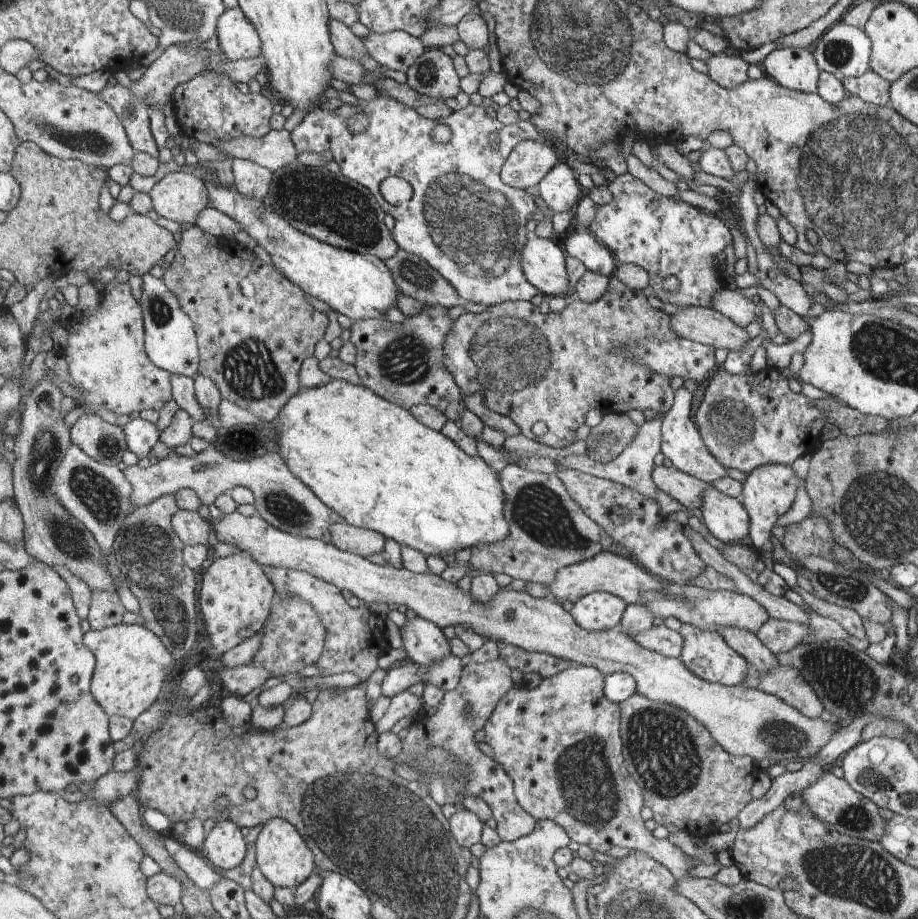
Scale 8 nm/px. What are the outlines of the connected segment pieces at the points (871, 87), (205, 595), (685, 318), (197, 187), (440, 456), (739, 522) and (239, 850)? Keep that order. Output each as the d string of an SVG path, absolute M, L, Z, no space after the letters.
M868 70L861 77L847 77L841 81L848 94L860 97L873 105L889 105L891 83L877 72Z
M236 553L215 559L208 569L202 571L200 578L202 586L199 590L198 604L212 646L210 648L212 654L205 655L205 658L207 664L214 665L217 659L232 647L260 634L270 614L274 586L253 558L246 558Z
M683 306L671 316L671 325L678 338L729 351L742 351L752 340L742 325L712 307Z
M186 172L169 173L162 178L149 192L153 209L159 214L164 216L168 220L174 220L174 222L190 222L194 224L196 217L208 204L208 192L206 187L202 184L202 179L199 179L196 175Z
M332 379L328 384L319 387L301 386L299 391L291 396L280 410L273 424L277 431L278 454L283 457L287 467L304 484L307 484L308 488L311 488L312 492L324 504L328 505L328 508L339 513L349 525L381 532L384 536L399 542L401 546L406 545L421 550L427 557L431 554L434 556L451 555L463 548L472 548L476 543L493 543L509 537L510 525L507 517L504 516L505 496L500 474L496 474L494 470L487 466L481 457L468 456L451 437L444 436L442 431L435 431L425 424L420 424L420 421L417 421L411 415L408 408L384 400L379 394L372 392L372 389L366 388L362 384L355 385L342 379Z
M713 485L703 490L701 511L705 528L723 543L740 542L749 535L751 519L746 506Z
M223 820L206 834L201 856L206 856L216 868L230 870L248 860L248 835L246 828L235 821Z

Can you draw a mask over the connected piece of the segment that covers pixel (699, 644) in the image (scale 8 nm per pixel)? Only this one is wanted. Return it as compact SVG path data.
M682 623L679 633L683 636L683 650L679 658L696 676L727 687L740 685L746 679L747 660L740 656L720 633L696 628L696 625L688 623Z

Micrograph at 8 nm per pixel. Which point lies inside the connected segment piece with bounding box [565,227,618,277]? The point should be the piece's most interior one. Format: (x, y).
(583, 245)

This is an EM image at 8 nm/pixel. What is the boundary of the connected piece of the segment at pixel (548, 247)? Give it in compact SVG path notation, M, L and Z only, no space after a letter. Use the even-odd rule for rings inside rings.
M532 231L528 235L527 248L523 252L523 271L525 278L531 281L539 292L547 297L565 295L569 292L571 282L566 274L564 252L550 239L543 239Z

